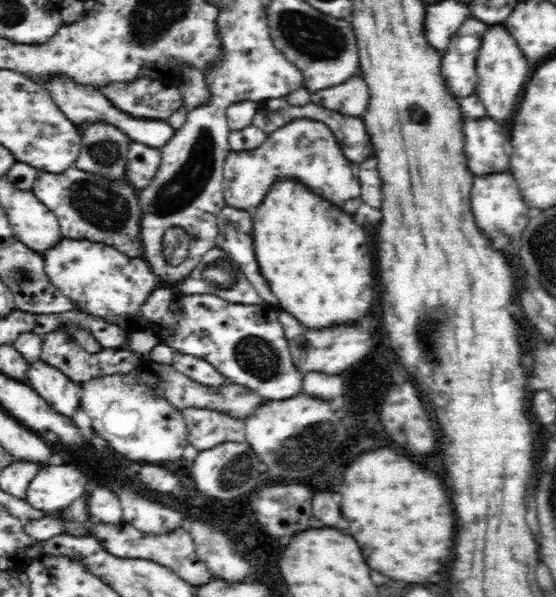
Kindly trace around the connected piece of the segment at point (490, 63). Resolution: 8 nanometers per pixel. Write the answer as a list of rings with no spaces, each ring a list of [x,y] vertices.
[[[501,23],[490,24],[490,31],[486,31],[484,39],[480,41],[481,52],[477,57],[477,88],[476,95],[488,109],[490,118],[506,121],[512,117],[516,107],[516,99],[523,95],[528,79],[528,61],[520,50],[519,43],[510,35],[510,32]]]

